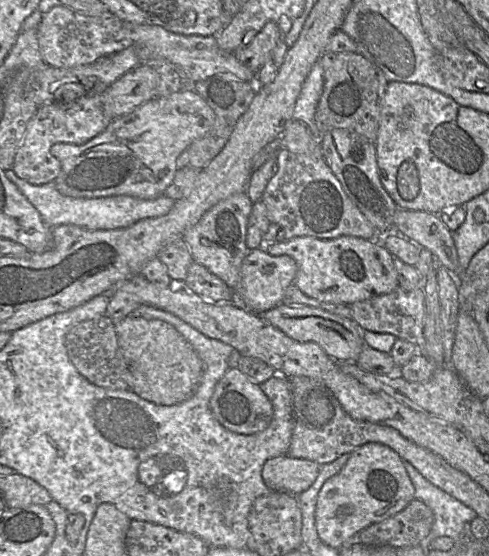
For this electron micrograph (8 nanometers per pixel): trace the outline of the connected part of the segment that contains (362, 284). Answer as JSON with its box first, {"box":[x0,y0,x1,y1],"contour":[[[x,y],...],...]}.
{"box":[261,236,398,305],"contour":[[[300,236],[261,248],[265,248],[272,256],[292,257],[297,263],[294,284],[303,293],[319,301],[351,305],[373,296],[388,294],[398,287],[394,256],[380,240],[354,236],[340,236],[335,239]]]}

